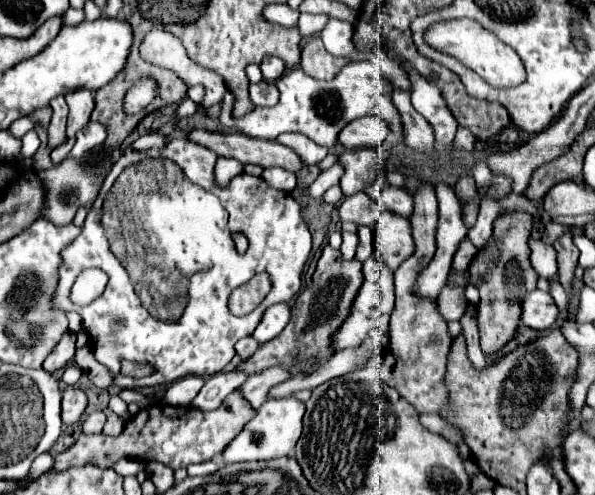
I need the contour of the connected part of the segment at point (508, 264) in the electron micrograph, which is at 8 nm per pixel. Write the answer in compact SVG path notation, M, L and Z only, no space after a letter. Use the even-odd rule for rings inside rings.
M502 214L494 220L494 232L490 242L476 254L474 264L470 264L470 284L480 290L478 304L478 326L480 326L480 344L484 354L500 350L516 332L520 322L520 304L528 290L536 288L538 274L530 264L530 214Z

